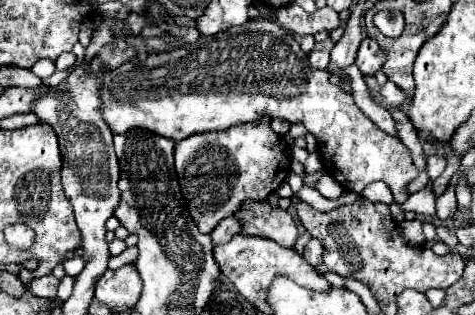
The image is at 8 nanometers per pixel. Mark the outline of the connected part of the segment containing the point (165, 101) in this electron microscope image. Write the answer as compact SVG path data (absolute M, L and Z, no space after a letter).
M257 17L257 19L251 19L249 23L245 23L243 27L233 27L229 29L227 33L219 33L219 35L213 35L213 37L207 37L207 35L201 35L195 43L187 45L187 47L181 47L181 49L173 49L169 53L159 53L159 55L149 55L145 63L123 63L121 67L117 67L115 71L109 71L107 75L101 77L101 83L99 83L99 97L103 101L101 105L101 117L103 121L111 127L113 133L127 133L131 129L145 129L145 131L151 131L155 135L163 135L163 137L169 137L173 141L181 141L189 135L195 135L195 133L205 133L205 131L225 131L229 129L231 125L239 125L239 123L249 123L249 121L255 121L255 119L261 119L261 117L271 117L271 119L283 119L283 121L289 121L289 123L303 123L305 129L315 135L317 139L317 147L319 147L319 157L323 161L323 167L325 171L345 189L345 191L353 191L353 193L361 193L369 183L373 181L385 181L395 197L395 203L403 203L407 201L407 191L405 191L405 185L417 177L417 169L413 167L413 161L411 161L411 155L409 155L409 149L397 139L397 137L391 137L387 135L385 131L381 131L371 119L367 119L363 115L363 111L355 105L353 101L353 95L343 91L341 87L333 85L329 81L329 71L309 69L307 67L307 53L301 51L299 43L293 39L293 33L287 31L287 29L281 29L273 19L263 19L263 17Z

